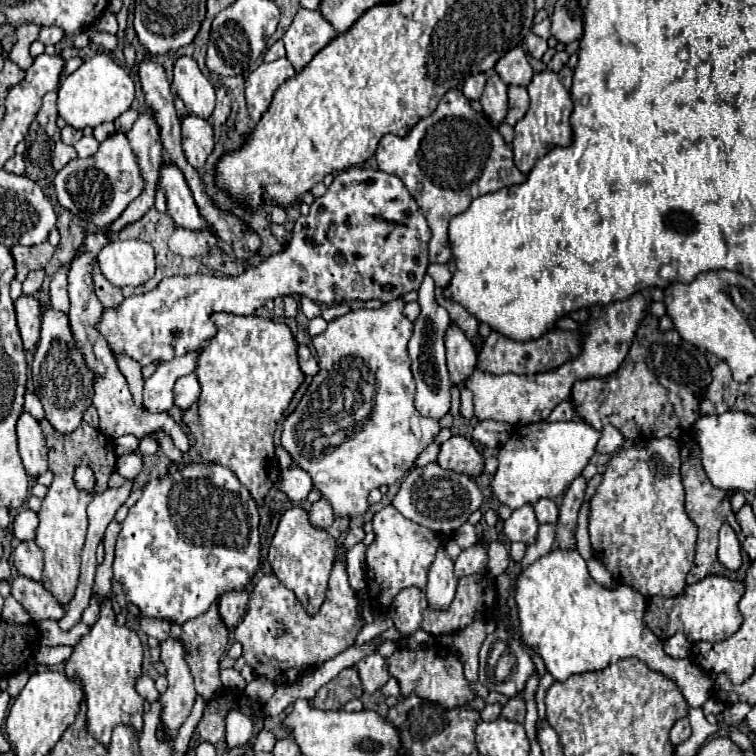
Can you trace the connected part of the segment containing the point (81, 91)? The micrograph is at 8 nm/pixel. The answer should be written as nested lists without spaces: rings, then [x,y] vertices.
[[[104,53],[86,59],[72,75],[64,77],[58,89],[58,115],[66,119],[70,127],[98,127],[100,123],[114,121],[126,109],[130,109],[134,101],[134,81],[130,73],[120,67],[114,59]]]

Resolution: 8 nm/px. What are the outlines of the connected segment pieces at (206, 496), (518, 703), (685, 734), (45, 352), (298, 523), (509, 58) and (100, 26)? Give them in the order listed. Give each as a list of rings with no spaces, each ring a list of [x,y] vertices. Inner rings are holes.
[[[188,463],[182,469],[146,483],[142,497],[130,507],[116,543],[114,579],[142,615],[184,623],[202,615],[222,593],[244,587],[260,561],[258,507],[238,477],[222,465]]]
[[[514,695],[508,699],[508,703],[502,707],[502,713],[500,713],[504,719],[510,719],[510,721],[518,721],[518,723],[524,723],[524,717],[526,717],[526,703],[520,695]]]
[[[687,718],[680,719],[672,731],[670,731],[670,739],[672,739],[672,745],[680,745],[682,741],[686,741],[691,735],[691,726]]]
[[[42,303],[42,331],[34,353],[32,381],[34,393],[40,397],[50,425],[60,433],[72,433],[80,425],[88,405],[92,405],[96,373],[86,365],[74,341],[68,313],[56,311],[50,303]]]
[[[292,507],[282,515],[268,551],[268,561],[272,565],[274,575],[288,589],[294,591],[294,595],[298,597],[308,615],[316,615],[318,609],[322,607],[328,587],[328,575],[336,561],[336,551],[338,551],[336,539],[328,531],[314,527],[308,519],[308,513],[302,507]]]
[[[514,47],[508,51],[498,63],[496,63],[496,73],[502,77],[506,85],[528,85],[532,81],[532,67],[528,63],[528,57],[522,47]]]
[[[105,11],[95,23],[98,31],[104,31],[106,33],[116,35],[118,31],[118,22],[114,16],[114,14]]]

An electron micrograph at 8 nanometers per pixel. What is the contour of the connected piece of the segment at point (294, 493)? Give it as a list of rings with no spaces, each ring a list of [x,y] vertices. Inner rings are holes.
[[[284,469],[280,475],[280,489],[290,497],[290,501],[298,503],[302,499],[308,497],[308,493],[312,491],[312,479],[304,469]]]

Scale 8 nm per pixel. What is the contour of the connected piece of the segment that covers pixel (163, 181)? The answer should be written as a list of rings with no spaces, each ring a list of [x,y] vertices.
[[[166,165],[160,171],[160,185],[166,191],[166,201],[168,201],[168,215],[174,219],[178,227],[190,229],[190,231],[210,231],[214,229],[208,225],[208,221],[200,215],[192,191],[182,175],[182,171],[176,165]]]

